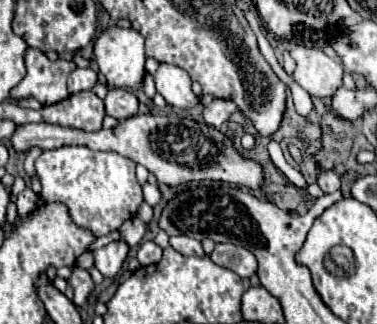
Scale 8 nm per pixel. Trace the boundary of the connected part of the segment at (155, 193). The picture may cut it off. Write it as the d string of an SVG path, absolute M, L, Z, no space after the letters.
M145 184L143 186L143 194L145 194L145 202L149 206L157 206L161 202L161 190L157 186L151 186L151 184Z

